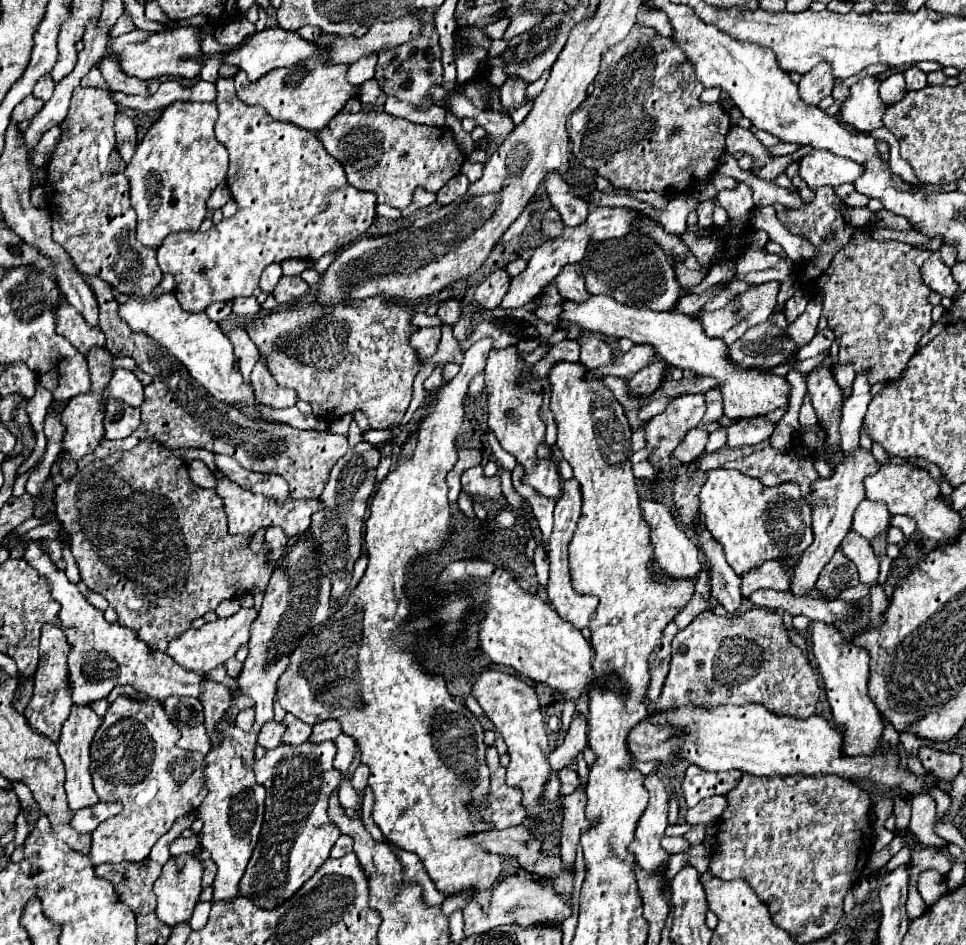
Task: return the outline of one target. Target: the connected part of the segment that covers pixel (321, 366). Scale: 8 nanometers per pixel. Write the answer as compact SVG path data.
M370 297L356 299L350 305L334 305L326 307L322 303L304 303L298 309L272 311L272 315L262 315L246 323L246 331L250 339L262 351L262 357L278 381L280 387L290 387L298 391L298 397L312 405L316 417L334 419L344 413L362 411L372 427L390 427L400 423L410 399L412 399L412 383L418 373L418 353L410 345L410 335L418 331L412 325L414 305L398 303L392 299Z

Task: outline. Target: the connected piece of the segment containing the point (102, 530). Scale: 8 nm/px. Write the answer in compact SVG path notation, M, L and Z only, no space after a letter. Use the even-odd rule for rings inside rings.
M146 439L130 451L94 459L70 479L62 477L60 461L54 463L58 519L70 531L72 555L80 567L80 575L94 593L106 597L118 613L118 623L134 629L150 651L166 651L172 639L188 631L194 619L214 611L220 601L238 599L254 591L254 587L266 589L272 575L272 565L266 563L266 543L260 553L254 553L248 545L250 539L230 535L226 531L222 499L214 489L198 487L188 475L188 463L176 457L172 449L162 447L160 441L150 443Z

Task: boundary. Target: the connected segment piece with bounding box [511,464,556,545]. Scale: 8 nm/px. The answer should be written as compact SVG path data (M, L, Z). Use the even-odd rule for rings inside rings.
M516 464L511 475L512 484L519 495L528 499L534 516L536 520L538 520L538 525L542 533L542 544L545 545L548 543L552 533L554 522L553 511L556 502L552 499L538 495L532 487L523 484L521 482L523 474L524 470L522 469L522 466Z

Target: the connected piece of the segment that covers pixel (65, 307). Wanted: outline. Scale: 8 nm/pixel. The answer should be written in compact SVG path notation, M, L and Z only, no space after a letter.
M66 301L56 307L56 333L66 337L82 355L92 347L104 347L102 331L90 329L82 315Z

